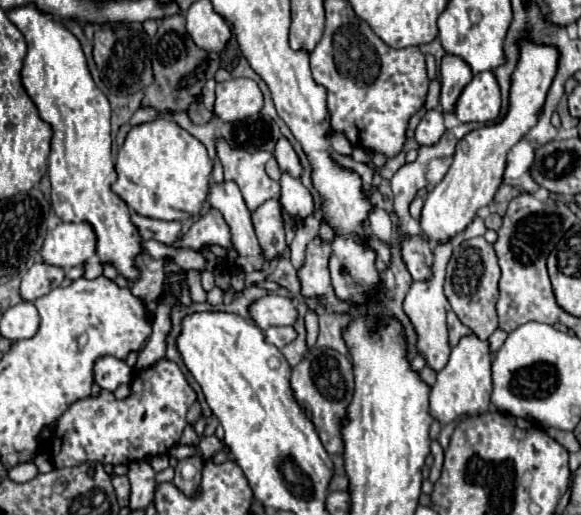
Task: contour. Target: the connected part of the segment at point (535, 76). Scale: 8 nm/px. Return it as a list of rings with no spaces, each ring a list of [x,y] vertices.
[[[519,40],[519,62],[511,74],[511,90],[509,90],[509,110],[501,118],[501,122],[475,128],[467,136],[463,136],[455,148],[453,164],[445,178],[429,192],[423,212],[421,212],[421,228],[435,242],[445,242],[445,238],[453,238],[457,232],[467,228],[467,224],[475,218],[477,210],[487,206],[503,180],[503,170],[507,164],[509,150],[537,124],[539,114],[545,104],[547,90],[557,74],[559,50],[555,46],[537,44],[533,40]]]

